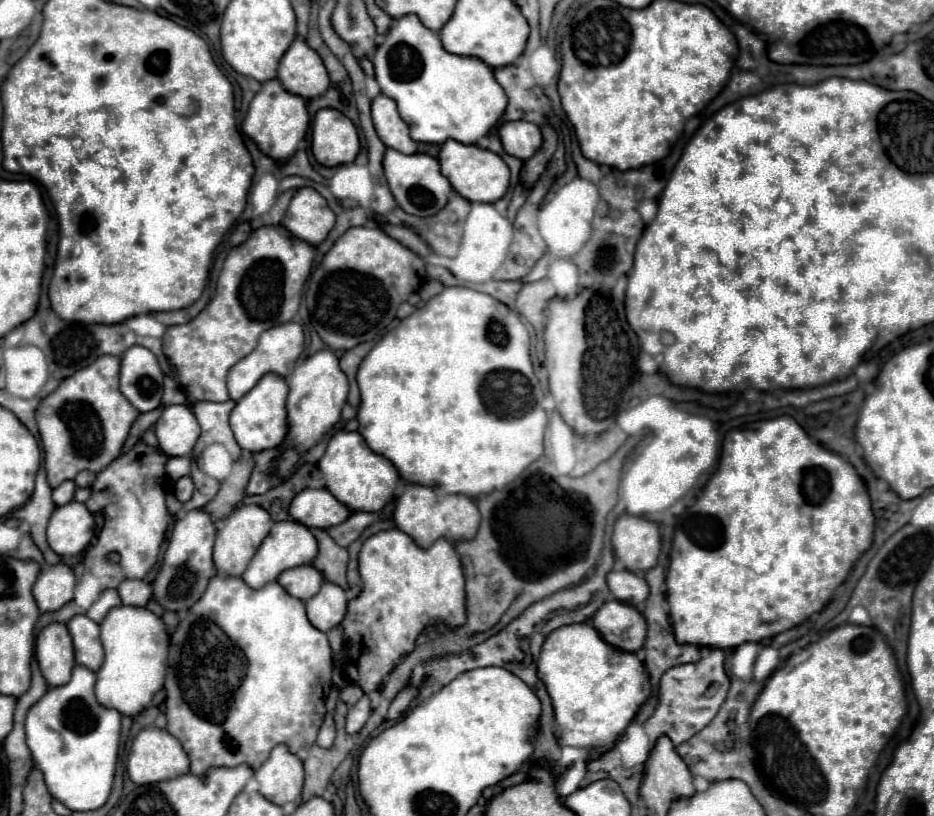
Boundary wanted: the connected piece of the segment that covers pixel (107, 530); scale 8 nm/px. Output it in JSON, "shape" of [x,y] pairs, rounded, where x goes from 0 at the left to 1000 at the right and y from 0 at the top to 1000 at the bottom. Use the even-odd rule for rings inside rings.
{"shape":[[[148,542],[139,554],[113,571],[99,593],[99,608],[92,620],[96,627],[111,627],[111,645],[105,664],[92,676],[90,694],[96,703],[107,708],[109,721],[124,721],[135,708],[154,708],[169,686],[173,659],[186,637],[176,615],[176,566],[178,561],[165,549]],[[118,676],[128,679],[126,691],[113,686]]]}

